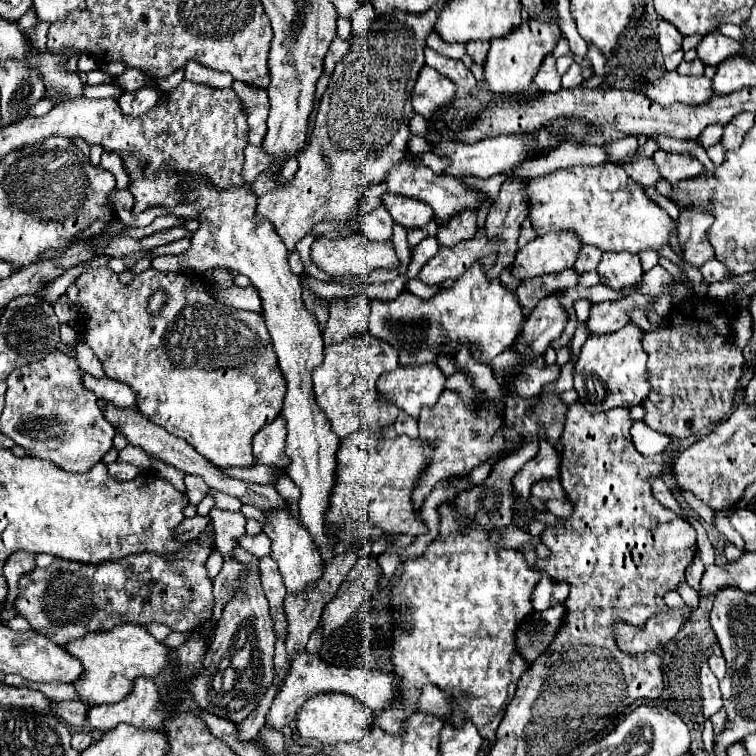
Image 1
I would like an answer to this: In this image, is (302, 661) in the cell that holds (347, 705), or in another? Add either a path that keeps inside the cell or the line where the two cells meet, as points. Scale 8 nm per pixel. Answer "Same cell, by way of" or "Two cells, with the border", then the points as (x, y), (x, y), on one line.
Two cells, with the border (297, 712), (310, 697), (315, 697), (323, 692), (338, 692), (352, 695), (352, 697), (359, 699), (359, 702), (367, 705), (373, 712)

